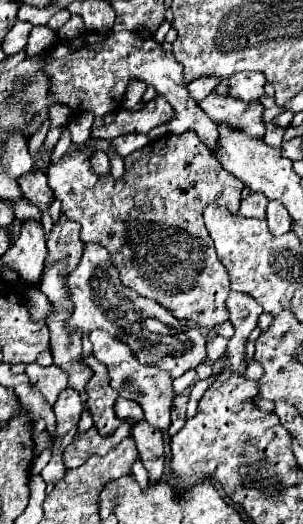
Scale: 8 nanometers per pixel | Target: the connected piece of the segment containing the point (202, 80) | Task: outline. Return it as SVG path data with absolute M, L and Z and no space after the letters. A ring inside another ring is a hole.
M199 77L189 83L189 93L195 101L201 101L203 97L207 97L207 93L211 93L219 85L219 81L221 81L219 77Z

